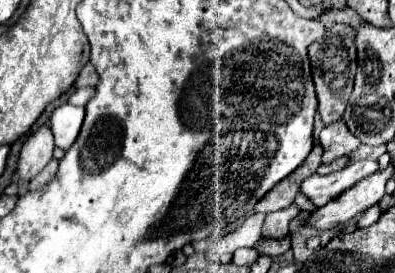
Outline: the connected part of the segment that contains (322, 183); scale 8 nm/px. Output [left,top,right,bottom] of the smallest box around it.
[301,160,379,208]

